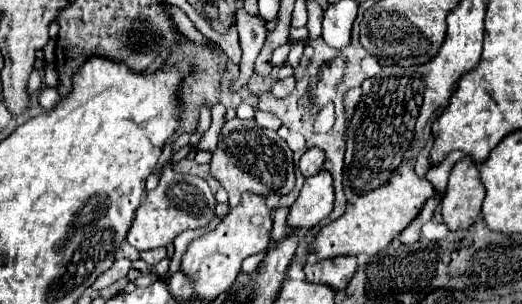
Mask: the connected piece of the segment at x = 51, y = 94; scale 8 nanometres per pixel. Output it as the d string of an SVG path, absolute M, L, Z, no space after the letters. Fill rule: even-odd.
M43 88L41 94L39 94L39 104L41 104L45 110L55 108L55 106L59 104L59 100L61 100L61 96L59 96L59 92L57 92L55 88Z

